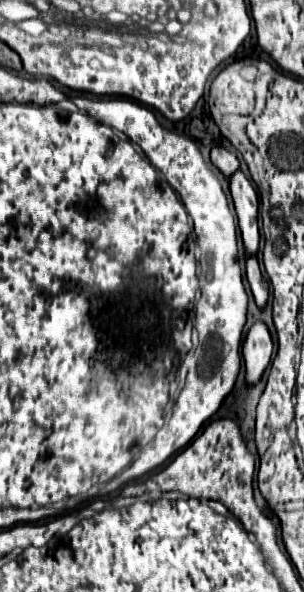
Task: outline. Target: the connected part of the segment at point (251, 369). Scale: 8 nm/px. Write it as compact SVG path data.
M258 320L252 324L252 328L246 334L246 340L242 344L242 354L244 354L244 362L246 362L246 380L248 384L254 384L264 368L270 362L272 356L272 336L268 332L268 326Z

